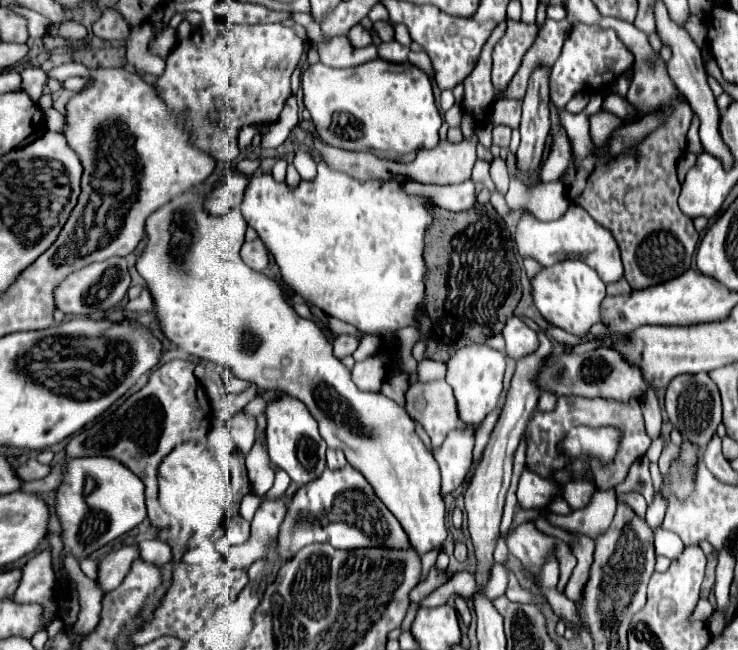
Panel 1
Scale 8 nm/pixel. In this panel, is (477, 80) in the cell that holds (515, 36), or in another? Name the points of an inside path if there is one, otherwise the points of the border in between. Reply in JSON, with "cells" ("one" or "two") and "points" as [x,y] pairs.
{"cells":"two","points":[[495,101],[495,88],[491,81],[492,54],[496,44],[498,44],[506,32],[507,23],[505,22]]}

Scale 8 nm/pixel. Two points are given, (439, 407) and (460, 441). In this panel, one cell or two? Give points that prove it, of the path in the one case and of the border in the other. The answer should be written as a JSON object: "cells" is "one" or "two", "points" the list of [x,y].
{"cells":"two","points":[[433,449],[440,447],[444,443],[444,440],[447,438],[447,435],[450,432],[452,432],[452,430],[455,430],[459,427]]}

